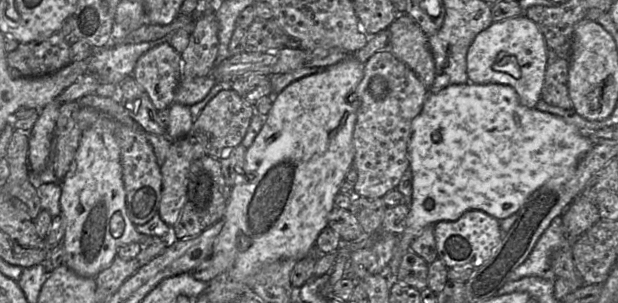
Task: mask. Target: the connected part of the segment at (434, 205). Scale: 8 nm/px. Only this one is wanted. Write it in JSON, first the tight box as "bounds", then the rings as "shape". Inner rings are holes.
{"bounds":[384,83,593,281],"shape":[[[466,83],[448,86],[438,93],[429,93],[421,113],[413,121],[412,134],[408,147],[409,168],[412,172],[412,197],[406,226],[403,233],[399,236],[393,257],[388,265],[388,270],[384,274],[391,281],[395,279],[403,255],[410,249],[414,238],[427,226],[433,226],[440,221],[456,221],[463,213],[469,210],[483,211],[499,221],[517,214],[534,191],[551,179],[570,173],[592,146],[593,144],[574,125],[565,122],[561,117],[540,111],[536,107],[528,108],[521,104],[516,90],[510,85]]]}

